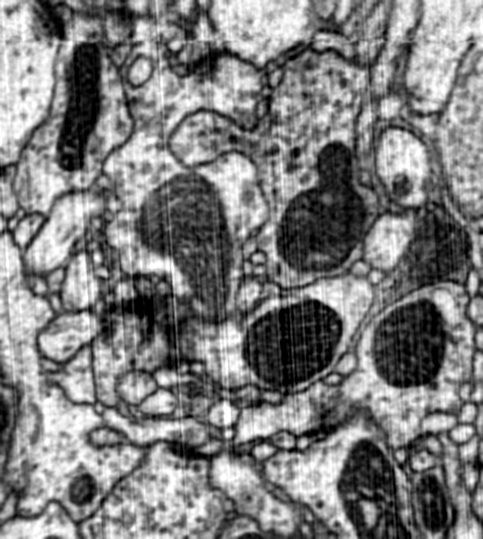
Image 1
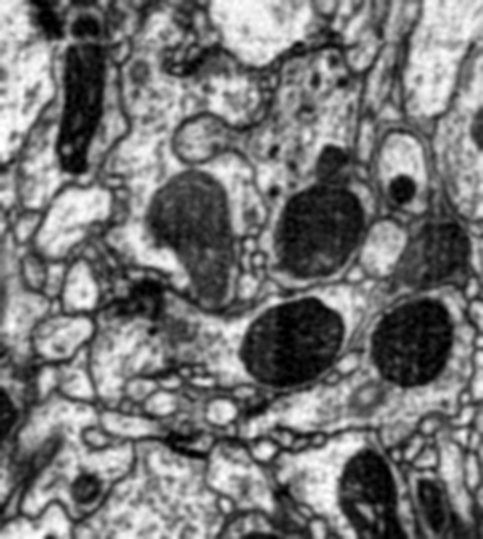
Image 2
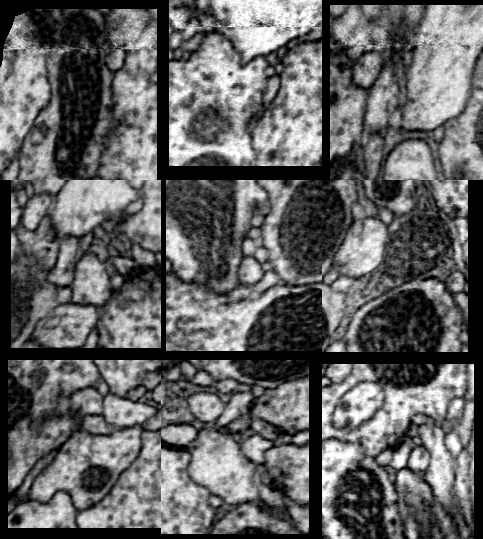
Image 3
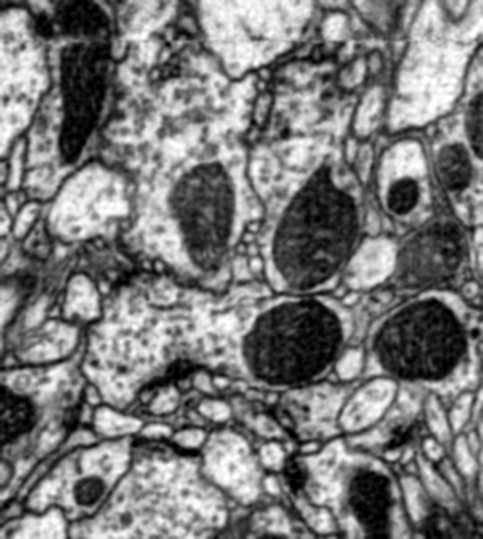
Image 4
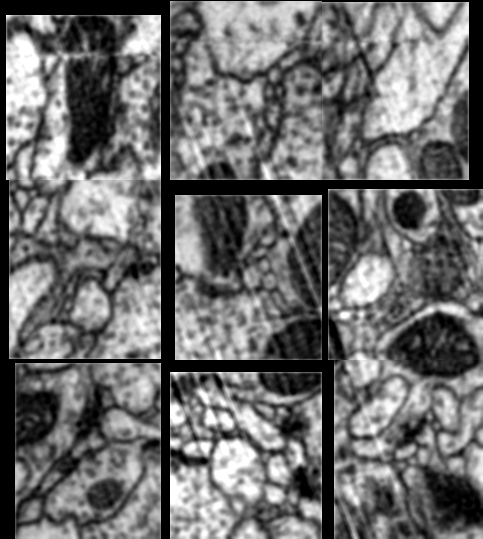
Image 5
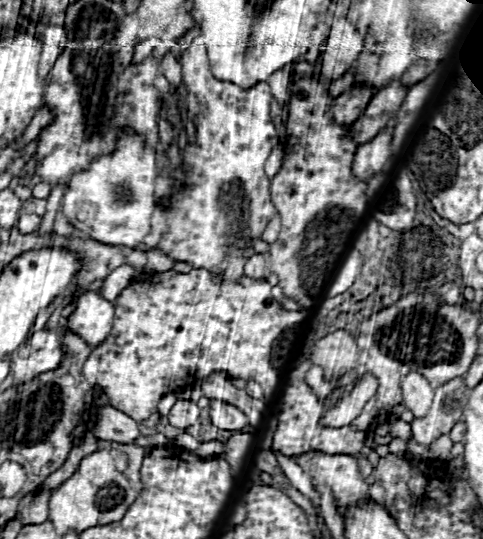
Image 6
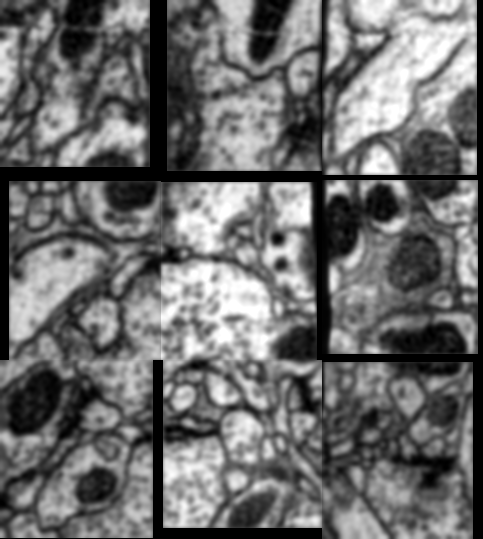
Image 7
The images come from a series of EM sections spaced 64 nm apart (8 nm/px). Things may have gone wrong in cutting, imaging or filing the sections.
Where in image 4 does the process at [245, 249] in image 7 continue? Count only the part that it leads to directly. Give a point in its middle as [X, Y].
[240, 263]

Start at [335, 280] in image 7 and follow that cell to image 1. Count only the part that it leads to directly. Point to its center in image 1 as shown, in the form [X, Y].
[391, 235]

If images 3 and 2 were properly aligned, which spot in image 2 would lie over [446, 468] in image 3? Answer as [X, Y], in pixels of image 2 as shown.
[455, 464]

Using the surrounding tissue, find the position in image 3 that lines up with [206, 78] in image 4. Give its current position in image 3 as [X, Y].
[214, 64]

